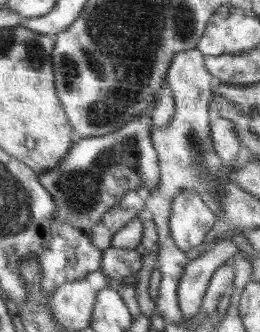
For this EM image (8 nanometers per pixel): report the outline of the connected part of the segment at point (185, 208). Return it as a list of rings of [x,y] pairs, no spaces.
[[[182,189],[176,193],[171,203],[169,228],[181,251],[187,253],[202,244],[216,221],[216,214],[194,191]]]

